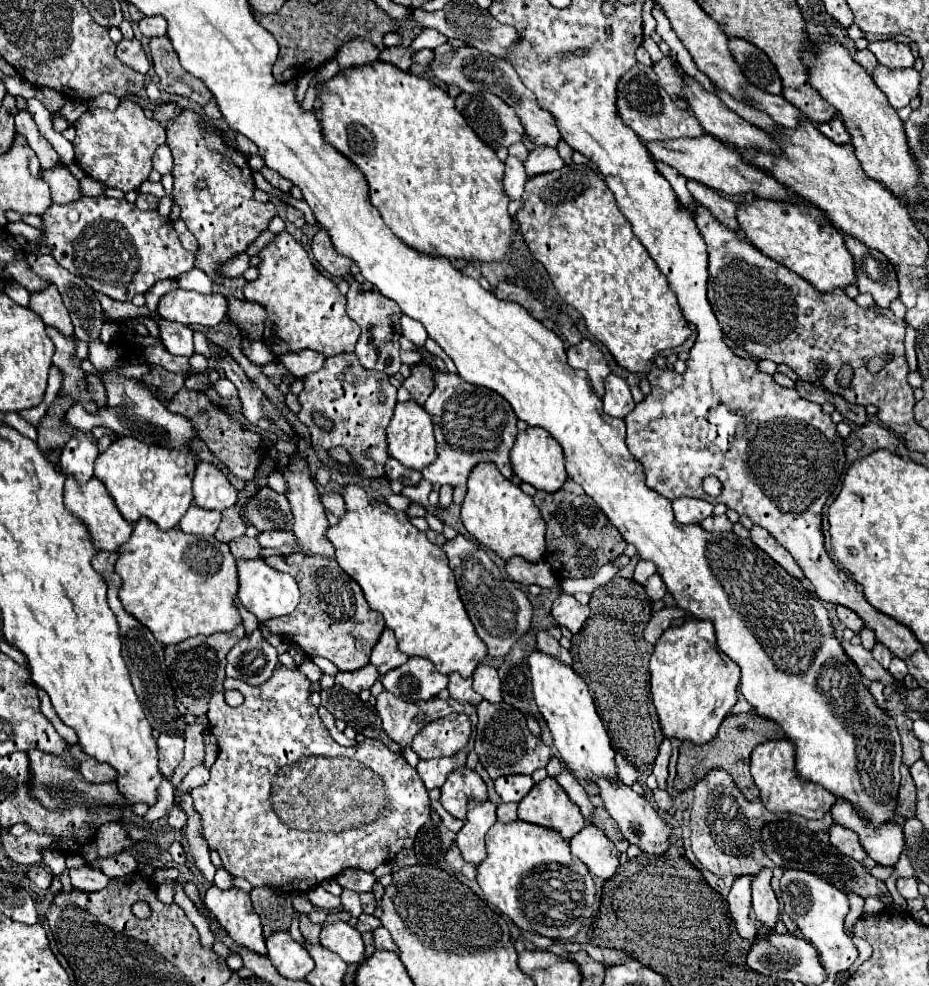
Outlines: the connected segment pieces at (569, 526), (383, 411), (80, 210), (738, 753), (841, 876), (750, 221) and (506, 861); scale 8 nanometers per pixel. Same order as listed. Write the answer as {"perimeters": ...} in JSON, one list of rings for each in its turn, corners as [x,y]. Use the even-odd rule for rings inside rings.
{"perimeters":[[[[567,479],[565,485],[555,493],[537,491],[533,499],[547,523],[547,551],[543,559],[551,565],[557,577],[591,577],[599,567],[623,553],[625,541],[621,533],[609,523],[605,513],[599,511],[595,501],[573,479]]],[[[343,353],[329,357],[321,371],[311,373],[303,379],[305,387],[299,393],[299,419],[311,431],[313,449],[325,467],[333,467],[337,473],[351,473],[361,479],[383,479],[385,463],[389,459],[385,431],[391,423],[393,409],[397,403],[397,389],[389,383],[389,375],[379,375],[379,371],[367,371],[355,353]],[[319,411],[331,421],[331,429],[325,431],[313,421],[313,413]],[[345,447],[353,459],[353,467],[347,467],[331,459],[329,449]]],[[[83,197],[75,203],[53,205],[45,221],[45,239],[43,243],[31,243],[31,253],[49,253],[57,263],[69,269],[73,275],[79,275],[89,287],[99,293],[105,293],[117,301],[131,301],[137,293],[145,293],[153,283],[161,279],[177,279],[181,273],[187,273],[195,267],[195,255],[179,243],[171,219],[161,217],[157,211],[141,211],[129,201],[119,201],[111,197]]],[[[749,711],[749,713],[743,713],[743,715],[729,715],[721,727],[719,727],[719,733],[717,737],[707,743],[707,745],[695,745],[695,743],[689,743],[689,741],[683,741],[681,743],[681,749],[679,749],[679,761],[677,761],[677,777],[675,777],[675,783],[673,787],[677,791],[687,791],[691,789],[697,781],[701,781],[711,769],[725,769],[735,785],[739,787],[739,791],[749,799],[749,801],[755,801],[759,797],[759,791],[751,779],[751,773],[749,773],[749,755],[751,751],[763,743],[763,723],[767,719],[765,717],[759,717],[755,711]]],[[[773,821],[773,823],[769,823],[769,827],[763,827],[763,849],[765,849],[767,857],[783,869],[801,869],[801,871],[815,873],[817,877],[825,879],[827,883],[831,883],[845,895],[855,893],[863,899],[875,897],[875,899],[881,899],[885,905],[891,903],[891,893],[887,891],[885,883],[875,879],[863,863],[839,853],[833,845],[819,841],[819,837],[813,831],[809,831],[807,827],[801,827],[799,823]]],[[[755,199],[751,203],[741,203],[739,205],[739,227],[745,231],[747,239],[767,257],[779,261],[781,265],[785,265],[789,271],[801,275],[803,279],[807,279],[809,283],[813,283],[815,289],[827,293],[833,289],[845,289],[847,285],[855,285],[855,263],[853,263],[853,255],[851,251],[845,247],[845,241],[841,237],[841,233],[837,229],[833,229],[829,225],[829,221],[817,221],[815,217],[811,217],[809,213],[805,213],[805,201],[803,207],[789,203],[789,201],[763,201],[763,199]]],[[[497,821],[487,831],[487,859],[477,867],[477,883],[487,901],[509,915],[519,929],[549,939],[573,939],[595,913],[597,891],[585,863],[571,855],[559,831],[527,821]]]]}

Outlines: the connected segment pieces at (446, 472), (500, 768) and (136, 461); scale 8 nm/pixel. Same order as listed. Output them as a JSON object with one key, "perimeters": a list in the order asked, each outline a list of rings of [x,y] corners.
{"perimeters":[[[[433,369],[433,375],[435,389],[425,403],[425,409],[433,419],[439,457],[423,469],[423,477],[439,485],[465,485],[467,475],[477,463],[491,461],[507,479],[511,479],[513,469],[509,451],[517,437],[517,415],[511,405],[487,387],[465,383],[457,373]]],[[[481,701],[477,705],[477,735],[475,735],[475,753],[479,755],[481,765],[487,769],[489,777],[495,781],[501,775],[531,775],[535,769],[545,767],[553,757],[553,751],[527,729],[527,717],[507,703],[491,703]]],[[[119,437],[95,461],[95,477],[105,485],[121,515],[135,523],[139,517],[149,517],[161,529],[173,529],[193,503],[191,481],[195,473],[195,455],[189,449],[169,451],[147,445],[135,437]]]]}

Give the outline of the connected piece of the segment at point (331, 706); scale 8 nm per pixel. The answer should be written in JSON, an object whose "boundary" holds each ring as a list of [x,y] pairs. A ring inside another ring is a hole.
{"boundary":[[[335,685],[331,689],[321,689],[321,705],[329,713],[333,713],[335,719],[343,719],[349,727],[363,733],[365,737],[379,739],[381,743],[391,747],[391,751],[401,753],[401,747],[393,739],[389,739],[387,733],[383,731],[383,725],[375,707],[371,703],[361,701],[359,695],[353,695],[343,687]]]}

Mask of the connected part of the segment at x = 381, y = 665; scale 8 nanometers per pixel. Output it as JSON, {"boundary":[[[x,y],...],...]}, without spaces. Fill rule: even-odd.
{"boundary":[[[385,629],[377,641],[377,645],[373,647],[371,653],[371,663],[377,667],[377,671],[381,675],[385,675],[391,669],[397,669],[399,665],[403,665],[409,657],[405,653],[401,653],[397,649],[397,641],[391,629]]]}

